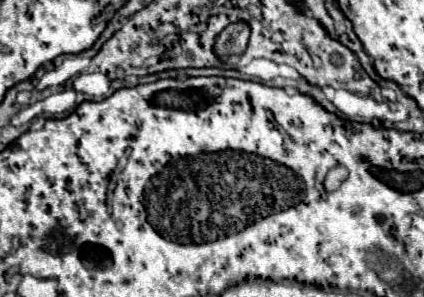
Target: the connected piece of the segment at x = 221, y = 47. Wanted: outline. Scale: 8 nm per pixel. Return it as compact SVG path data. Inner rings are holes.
M239 21L234 24L229 24L217 37L214 52L221 60L227 58L227 54L241 55L247 48L249 42L249 34L251 28L247 22Z

